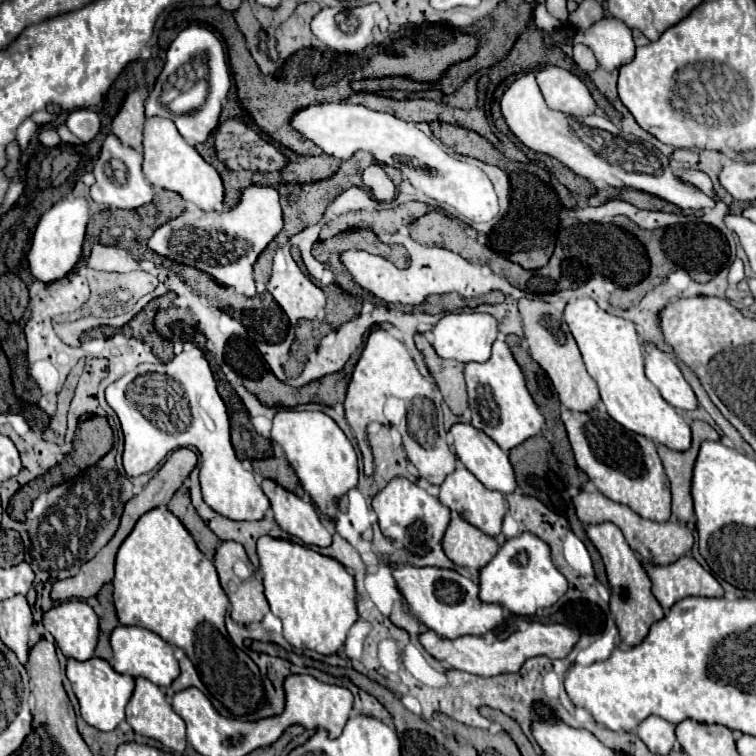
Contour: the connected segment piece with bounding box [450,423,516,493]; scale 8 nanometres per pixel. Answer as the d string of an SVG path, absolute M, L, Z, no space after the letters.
M454 423L450 427L450 435L452 435L452 445L454 445L456 457L488 489L496 489L496 491L502 491L502 493L512 493L516 489L516 479L514 479L514 471L512 471L512 465L508 461L508 455L484 431L472 427L470 423Z

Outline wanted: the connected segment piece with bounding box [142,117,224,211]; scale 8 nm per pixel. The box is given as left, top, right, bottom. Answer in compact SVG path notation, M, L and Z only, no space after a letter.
M152 117L146 119L144 125L144 163L142 171L146 179L156 187L156 189L170 189L180 193L186 201L192 201L204 211L218 211L222 209L222 199L224 199L224 187L218 171L208 165L198 151L188 145L176 125L170 119L160 119Z

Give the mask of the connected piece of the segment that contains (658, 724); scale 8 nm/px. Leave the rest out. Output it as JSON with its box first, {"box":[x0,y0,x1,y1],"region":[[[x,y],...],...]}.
{"box":[636,717,676,755],"region":[[[646,717],[638,727],[636,735],[648,745],[648,749],[656,755],[666,755],[676,737],[674,737],[674,725],[668,725],[662,717]]]}

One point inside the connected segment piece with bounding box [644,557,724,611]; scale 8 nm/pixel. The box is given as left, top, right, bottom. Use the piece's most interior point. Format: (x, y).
(684, 577)

